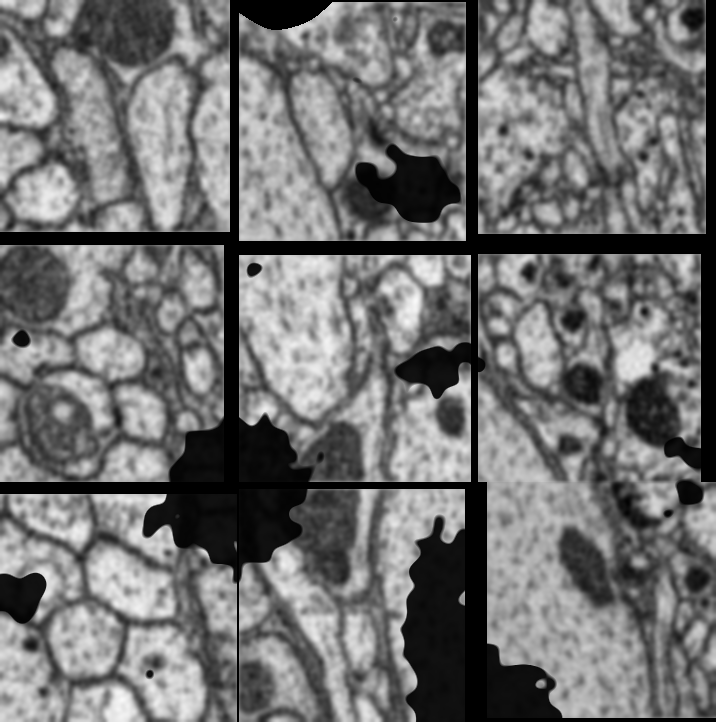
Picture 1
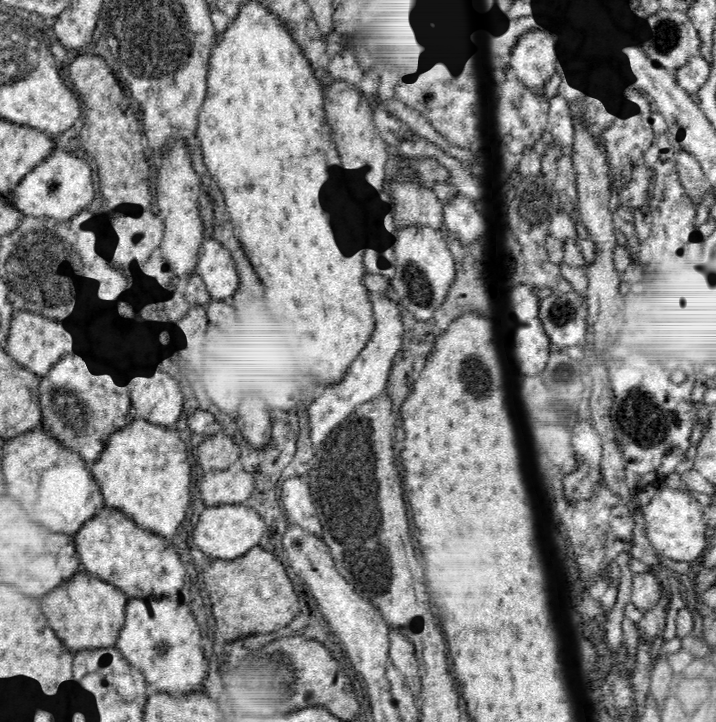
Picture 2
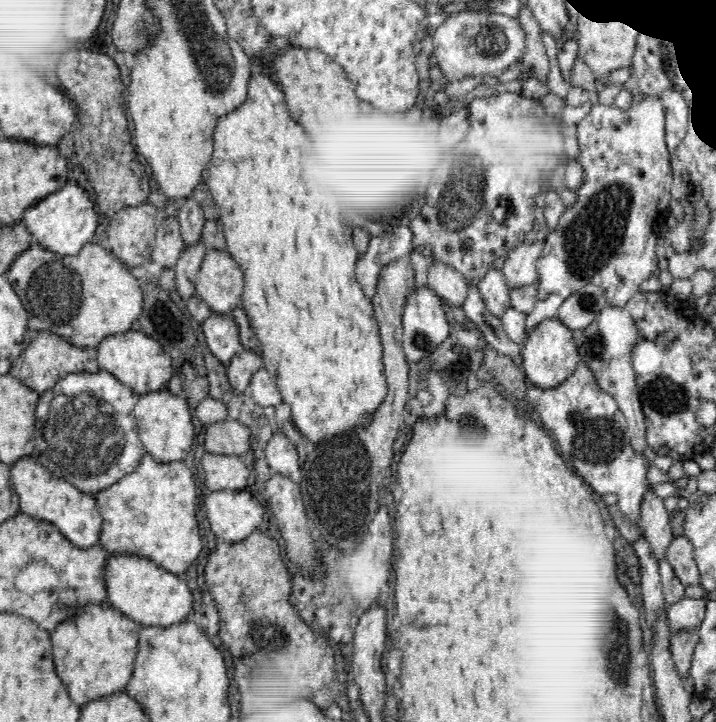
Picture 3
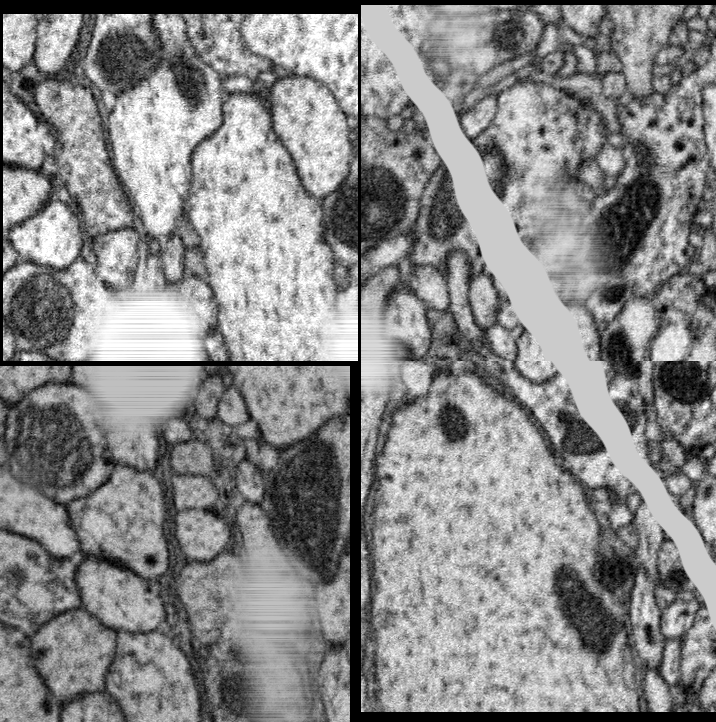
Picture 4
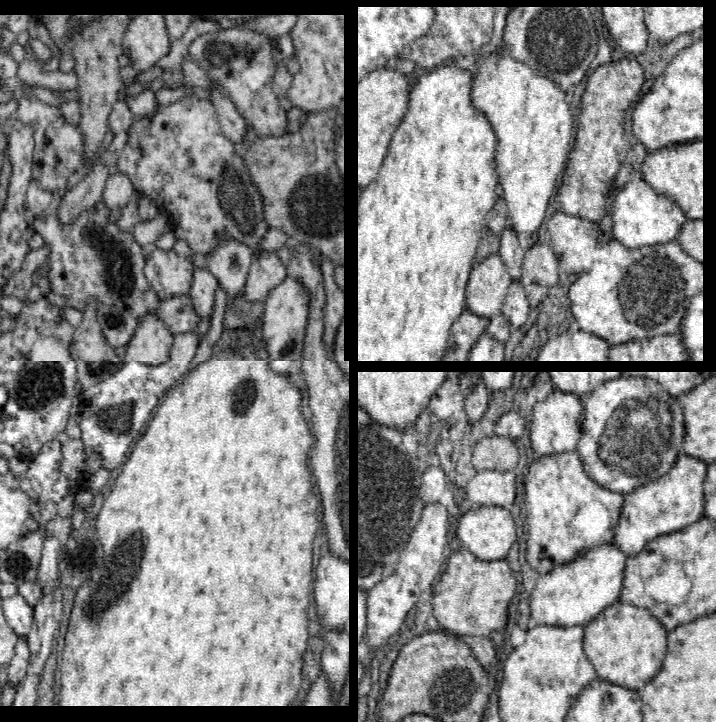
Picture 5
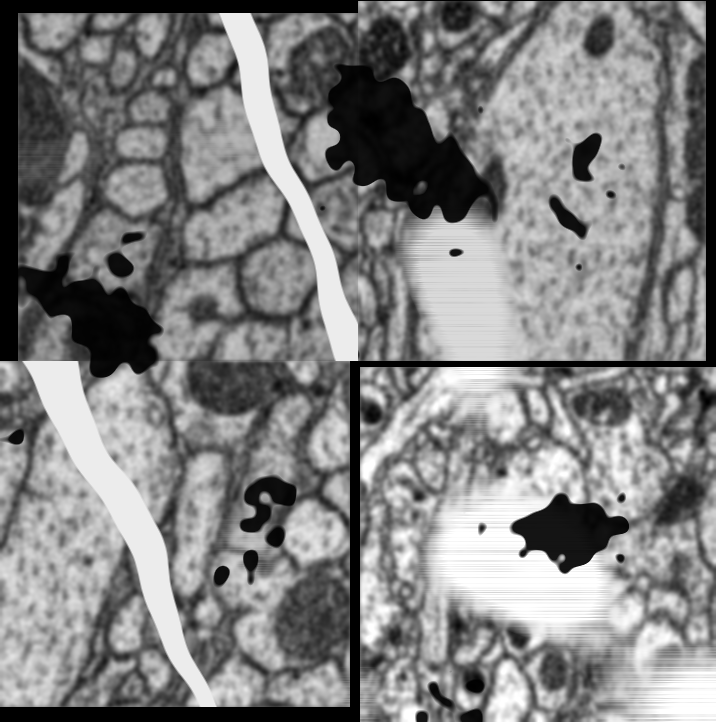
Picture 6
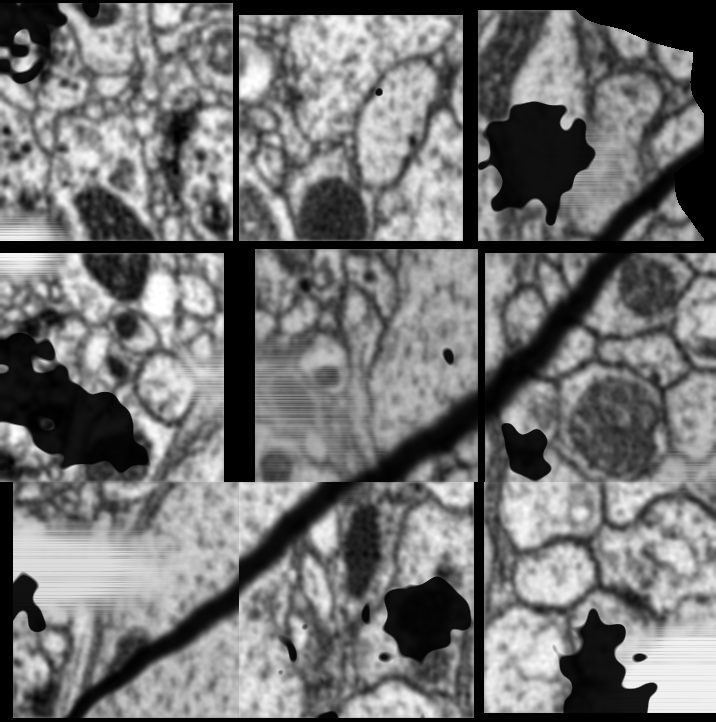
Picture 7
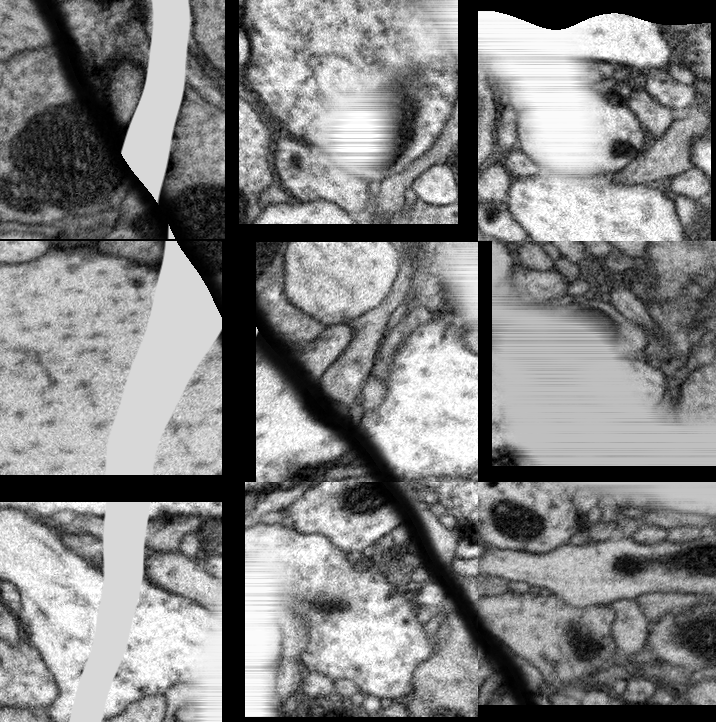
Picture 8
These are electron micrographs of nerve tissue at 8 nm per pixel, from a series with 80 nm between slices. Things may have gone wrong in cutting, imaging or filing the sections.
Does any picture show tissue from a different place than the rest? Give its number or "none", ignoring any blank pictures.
8

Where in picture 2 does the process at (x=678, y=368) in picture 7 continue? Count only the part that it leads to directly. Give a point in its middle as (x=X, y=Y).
(x=38, y=343)

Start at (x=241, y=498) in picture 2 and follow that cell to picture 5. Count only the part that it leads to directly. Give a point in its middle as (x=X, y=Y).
(x=497, y=488)

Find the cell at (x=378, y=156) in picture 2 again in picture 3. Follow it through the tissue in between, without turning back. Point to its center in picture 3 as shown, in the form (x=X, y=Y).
(x=316, y=89)

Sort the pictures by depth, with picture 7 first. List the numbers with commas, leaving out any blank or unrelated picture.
7, 3, 4, 5, 1, 6, 2

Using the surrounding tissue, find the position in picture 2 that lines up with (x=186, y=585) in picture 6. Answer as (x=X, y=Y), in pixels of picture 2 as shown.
(x=184, y=244)

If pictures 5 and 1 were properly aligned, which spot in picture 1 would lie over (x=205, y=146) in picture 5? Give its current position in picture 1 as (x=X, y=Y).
(x=486, y=123)

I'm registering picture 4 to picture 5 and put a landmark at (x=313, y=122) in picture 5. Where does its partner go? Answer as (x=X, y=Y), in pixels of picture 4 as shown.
(x=378, y=119)

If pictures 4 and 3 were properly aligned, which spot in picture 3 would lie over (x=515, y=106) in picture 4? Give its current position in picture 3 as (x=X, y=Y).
(x=494, y=112)

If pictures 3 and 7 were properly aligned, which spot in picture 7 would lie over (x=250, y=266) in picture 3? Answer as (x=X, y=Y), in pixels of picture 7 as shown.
(x=497, y=303)

